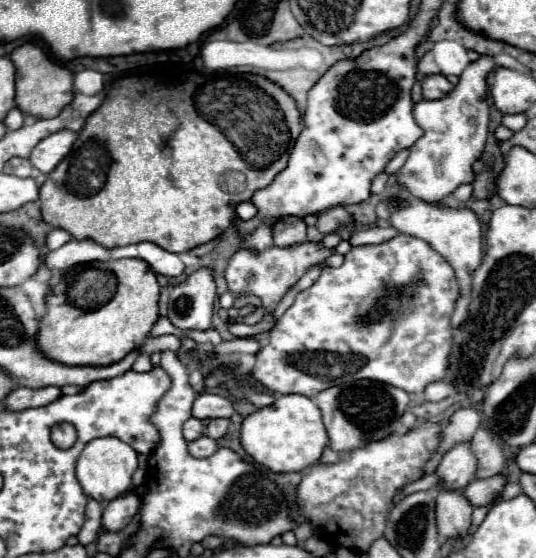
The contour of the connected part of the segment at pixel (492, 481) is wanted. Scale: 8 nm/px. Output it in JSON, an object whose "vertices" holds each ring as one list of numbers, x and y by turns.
{"vertices":[[494,475,488,479,474,479,462,493,470,497,472,505,490,505,504,489,506,477,504,475]]}

